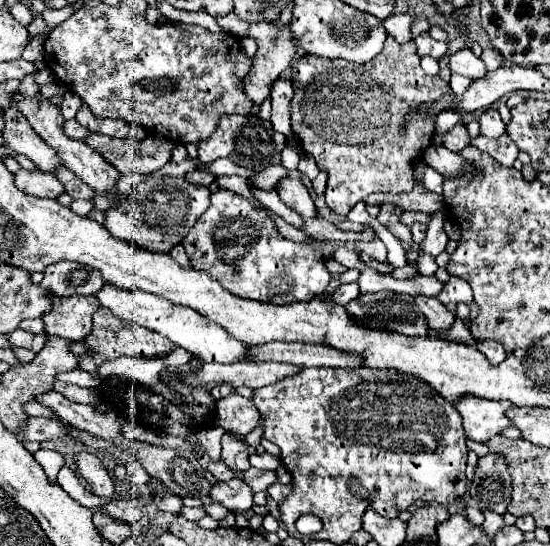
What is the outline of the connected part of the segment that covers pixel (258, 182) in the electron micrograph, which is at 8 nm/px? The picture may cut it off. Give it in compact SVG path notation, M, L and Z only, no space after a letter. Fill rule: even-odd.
M268 167L264 173L258 173L258 175L252 175L248 181L252 183L254 189L262 189L262 191L272 191L278 183L278 179L286 177L288 171L284 171L284 167Z

